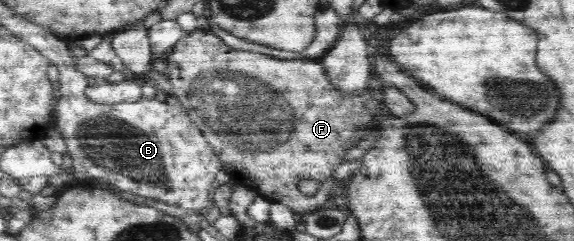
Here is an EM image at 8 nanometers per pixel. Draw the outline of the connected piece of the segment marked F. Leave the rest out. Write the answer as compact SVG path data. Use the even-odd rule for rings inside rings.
M204 31L186 33L173 50L165 54L164 61L167 65L165 73L168 73L166 81L172 83L174 95L184 105L179 105L180 111L190 115L196 127L202 129L206 141L234 182L255 190L271 203L286 204L298 216L315 211L323 204L331 204L337 181L332 176L334 169L344 163L346 153L356 147L364 138L366 129L374 125L374 115L364 106L365 101L377 98L374 82L357 96L340 94L324 72L321 59L284 60L268 55L254 55L254 52L237 51L227 47L224 40L217 35ZM242 125L248 129L256 129L256 135L252 135L252 139L250 133L236 135ZM250 141L254 141L256 145L250 147ZM302 179L320 181L321 188L313 196L306 196L297 188Z

